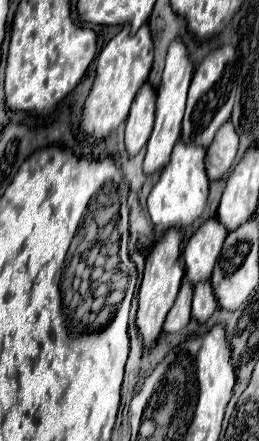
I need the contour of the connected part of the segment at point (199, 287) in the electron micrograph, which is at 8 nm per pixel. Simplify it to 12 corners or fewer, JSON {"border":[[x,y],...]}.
{"border":[[211,282],[195,284],[193,318],[203,324],[215,312]]}

